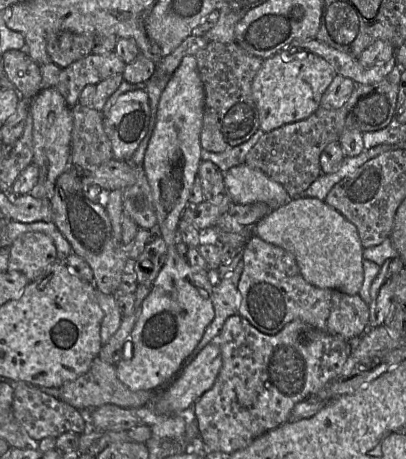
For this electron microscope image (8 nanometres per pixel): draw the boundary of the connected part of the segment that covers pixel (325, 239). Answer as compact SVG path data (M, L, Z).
M307 196L293 198L257 222L254 235L289 252L295 258L301 275L309 284L318 288L336 289L348 295L359 293L363 283L364 248L357 227L325 201Z

